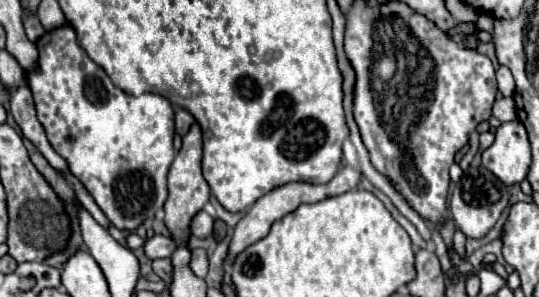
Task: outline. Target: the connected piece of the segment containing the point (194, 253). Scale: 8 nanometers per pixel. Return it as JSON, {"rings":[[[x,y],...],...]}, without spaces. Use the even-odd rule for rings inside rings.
{"rings":[[[192,249],[190,251],[190,269],[196,277],[206,277],[208,273],[208,257],[204,249]]]}

